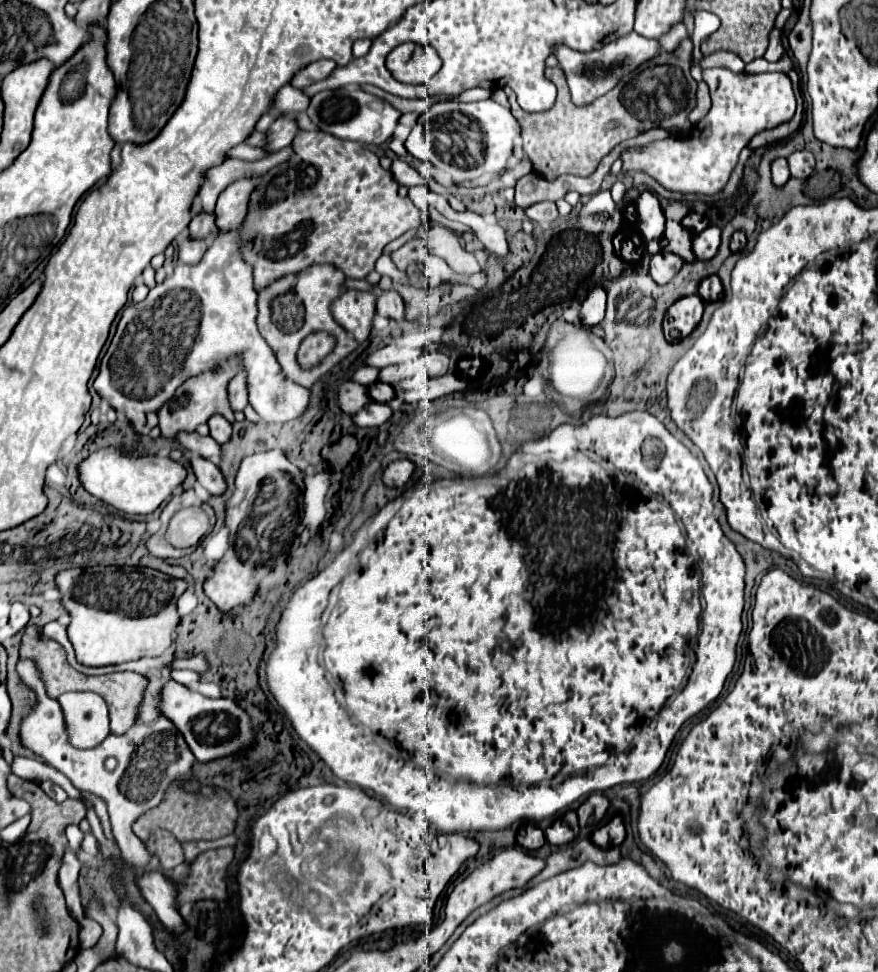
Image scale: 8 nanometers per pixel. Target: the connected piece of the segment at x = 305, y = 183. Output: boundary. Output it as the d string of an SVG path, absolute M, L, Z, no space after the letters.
M300 131L294 139L294 151L294 157L260 177L250 197L244 229L240 229L242 255L254 267L256 289L286 273L298 273L312 263L332 263L350 279L366 279L374 271L374 263L386 243L398 239L408 229L420 227L418 207L408 197L402 199L398 195L398 183L392 173L382 169L378 155L362 143L342 141L322 131Z

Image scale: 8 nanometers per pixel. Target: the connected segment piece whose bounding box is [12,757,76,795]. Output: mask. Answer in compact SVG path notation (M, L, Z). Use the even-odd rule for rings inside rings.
M14 757L12 771L14 771L14 775L24 777L24 779L30 779L34 783L42 783L42 781L58 783L60 787L64 787L68 791L68 795L74 795L76 793L76 789L70 785L70 781L60 771L54 771L50 765L46 765L42 761L26 759L26 757Z

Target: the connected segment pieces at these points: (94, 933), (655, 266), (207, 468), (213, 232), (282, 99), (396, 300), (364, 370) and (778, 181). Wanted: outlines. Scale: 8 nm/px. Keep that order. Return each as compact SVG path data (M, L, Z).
M90 919L80 921L80 949L92 947L100 937L100 925Z
M656 253L650 259L650 277L658 283L658 285L666 285L672 281L672 277L680 271L680 267L684 265L682 259L674 257L672 253Z
M200 457L200 459L192 459L192 467L194 467L194 473L198 477L198 483L210 495L224 495L226 481L224 481L224 475L222 475L218 465L214 465L212 461L206 461L206 459Z
M200 213L196 215L192 221L190 221L190 237L198 237L198 239L206 239L206 241L212 241L218 237L218 227L216 227L216 221L212 215L208 213Z
M286 85L276 93L272 109L280 113L300 113L300 111L306 111L308 105L310 105L310 97L304 95L302 89Z
M378 291L378 315L396 319L396 321L404 321L404 299L400 297L400 293Z
M370 365L360 367L360 369L354 373L354 377L352 377L352 379L354 379L354 381L358 381L360 385L370 387L372 383L380 381L380 369L378 369L378 367L370 367Z
M776 159L772 163L772 181L776 187L786 185L786 181L790 179L790 171L788 171L788 161L786 159Z

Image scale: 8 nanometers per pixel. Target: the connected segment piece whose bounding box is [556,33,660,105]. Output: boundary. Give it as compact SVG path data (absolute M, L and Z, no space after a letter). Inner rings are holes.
M630 33L630 37L620 37L594 53L578 53L578 51L572 51L566 47L556 49L556 57L560 61L560 67L566 73L572 101L576 105L586 105L586 103L598 99L600 95L608 93L620 81L624 81L632 71L636 71L642 63L654 59L658 53L660 53L660 43L656 39L638 37L636 33Z

